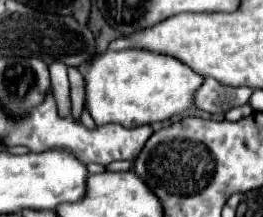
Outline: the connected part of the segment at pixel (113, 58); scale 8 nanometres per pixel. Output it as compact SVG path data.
M127 49L127 51L105 51L91 59L89 67L83 73L85 79L85 109L93 117L97 125L107 125L107 123L119 123L123 127L139 127L147 123L157 123L157 121L167 121L175 113L183 113L185 109L193 107L193 95L195 87L203 83L201 75L193 75L193 71L177 63L177 59L169 55L159 55L151 51L139 51L139 49Z

